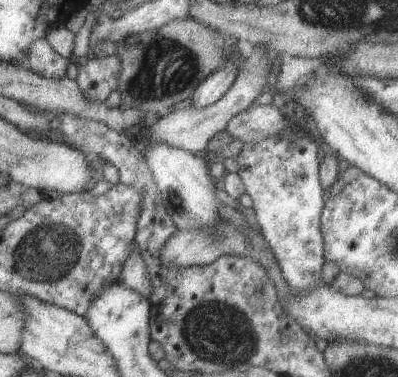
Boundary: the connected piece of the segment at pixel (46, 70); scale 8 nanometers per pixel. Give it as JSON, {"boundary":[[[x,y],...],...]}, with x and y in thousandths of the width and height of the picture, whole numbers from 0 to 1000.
{"boundary":[[[95,98],[65,119],[65,151],[70,151],[80,194],[95,194],[106,204],[131,204],[131,210],[166,204],[166,172],[176,162],[136,141],[111,98]]]}

